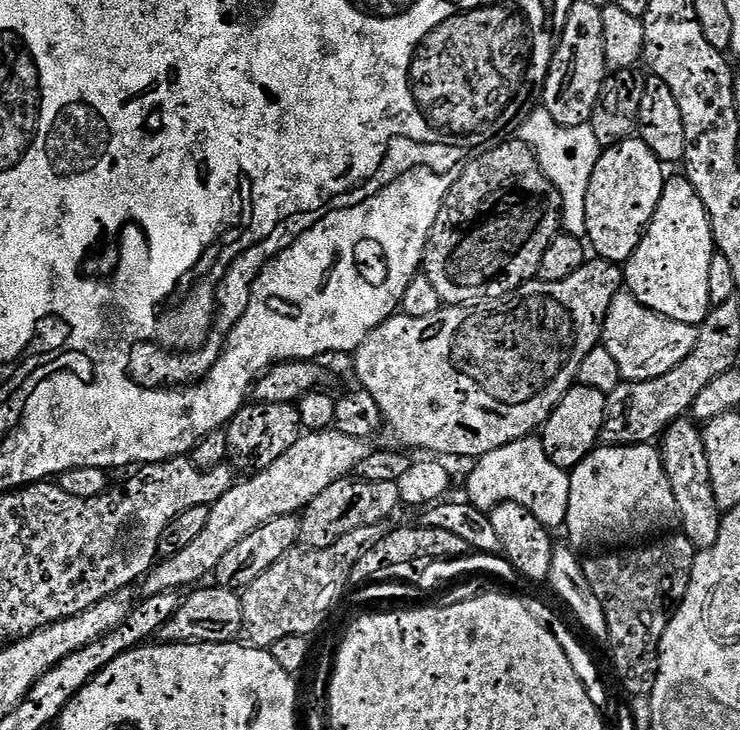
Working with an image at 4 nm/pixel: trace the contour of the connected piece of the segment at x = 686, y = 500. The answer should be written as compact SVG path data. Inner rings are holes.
M691 419L675 420L664 429L658 447L666 478L670 478L670 490L674 490L675 515L680 516L679 531L697 550L709 548L718 538L722 509L714 498L714 486L710 482L710 464L706 458L703 431Z

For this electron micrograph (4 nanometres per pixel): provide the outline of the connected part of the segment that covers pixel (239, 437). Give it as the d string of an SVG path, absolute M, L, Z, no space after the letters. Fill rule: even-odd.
M245 403L244 407L228 421L226 425L228 438L228 460L233 469L252 468L253 473L261 472L273 464L302 435L300 426L300 409L296 404L261 404Z

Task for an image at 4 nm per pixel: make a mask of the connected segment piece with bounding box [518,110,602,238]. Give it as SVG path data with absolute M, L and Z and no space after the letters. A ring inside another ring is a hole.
M536 111L519 125L519 139L531 146L532 151L536 153L536 161L540 163L540 169L558 190L560 223L563 231L567 235L584 238L586 237L586 190L590 188L590 178L600 157L602 146L598 138L594 138L591 123L567 128L556 124L548 112Z

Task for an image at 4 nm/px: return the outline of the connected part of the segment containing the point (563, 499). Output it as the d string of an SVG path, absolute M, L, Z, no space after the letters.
M529 434L498 450L490 450L473 464L476 465L468 472L466 498L475 508L491 510L499 504L514 502L526 506L526 510L549 530L565 527L570 506L570 475L550 462L543 439Z

